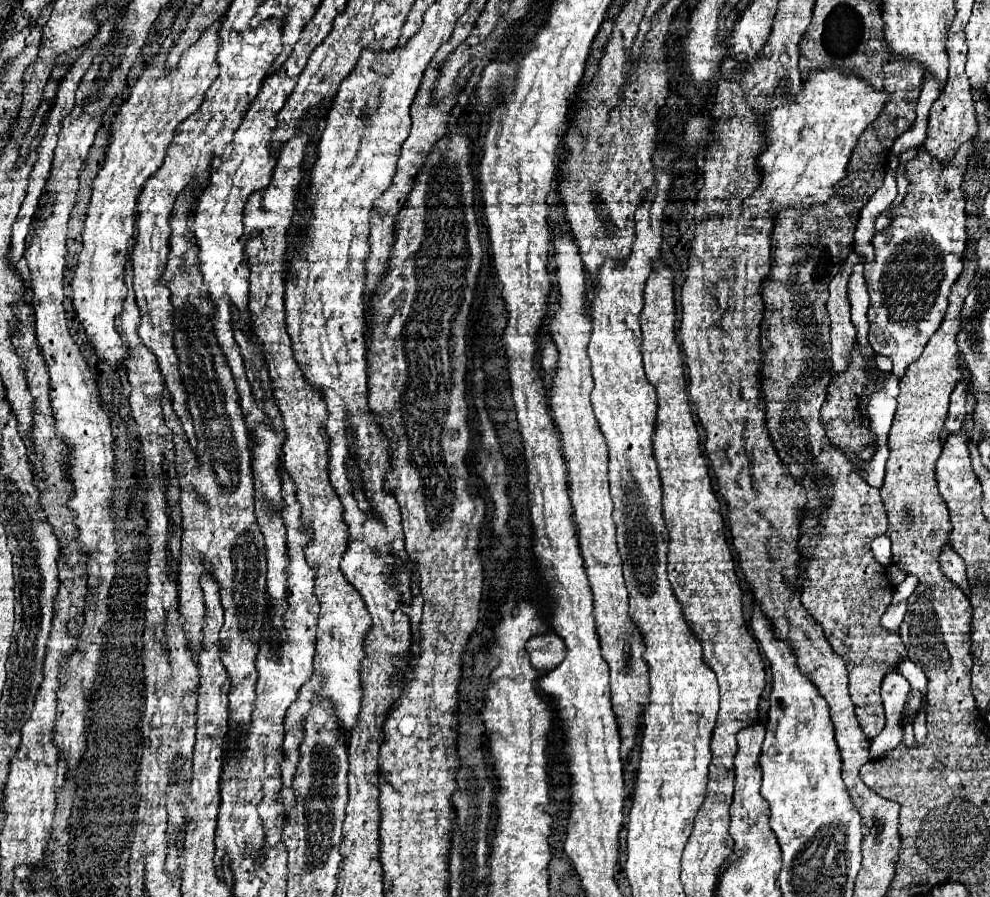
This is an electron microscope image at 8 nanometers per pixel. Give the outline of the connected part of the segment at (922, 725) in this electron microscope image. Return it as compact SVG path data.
M923 709L917 715L917 721L913 723L913 729L915 729L915 741L923 743L927 739L927 723L925 723L925 711Z

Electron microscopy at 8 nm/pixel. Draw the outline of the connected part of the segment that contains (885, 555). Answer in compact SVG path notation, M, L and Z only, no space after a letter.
M881 535L877 537L873 543L871 543L871 551L873 551L873 557L877 563L881 563L883 567L887 567L891 563L891 541L887 535Z

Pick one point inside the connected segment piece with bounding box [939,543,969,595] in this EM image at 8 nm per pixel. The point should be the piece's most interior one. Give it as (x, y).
(954, 569)

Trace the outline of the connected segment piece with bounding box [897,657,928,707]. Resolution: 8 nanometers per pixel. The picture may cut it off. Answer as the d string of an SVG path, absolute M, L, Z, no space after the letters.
M907 657L905 659L901 659L899 663L897 663L897 671L911 683L911 688L920 691L922 694L923 707L925 706L927 700L927 683L928 679L925 677L925 673L917 667L917 665L913 665Z

